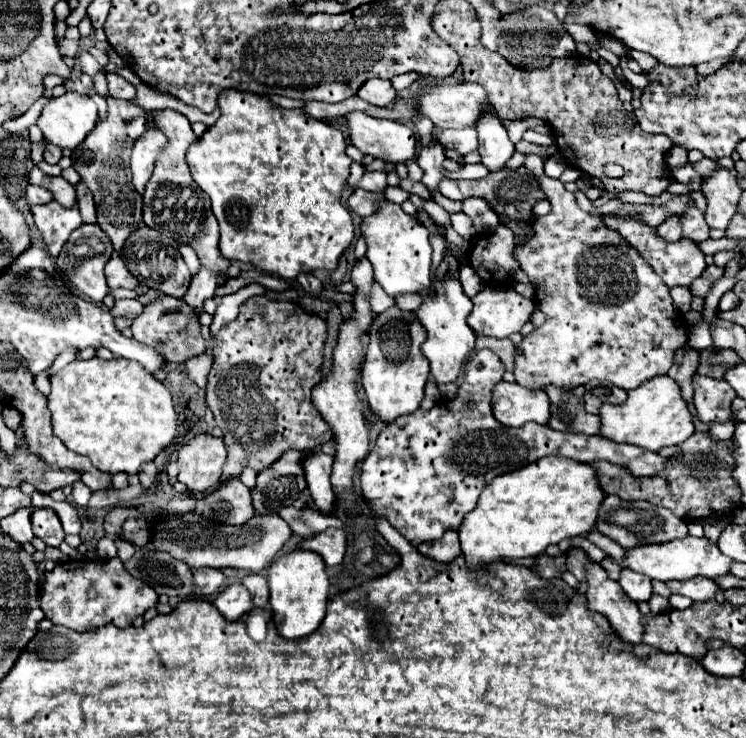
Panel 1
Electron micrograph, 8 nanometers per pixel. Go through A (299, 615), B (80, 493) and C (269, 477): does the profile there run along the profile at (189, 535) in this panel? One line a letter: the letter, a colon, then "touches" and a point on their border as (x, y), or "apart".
A: touches (270, 564)
B: apart
C: touches (264, 514)

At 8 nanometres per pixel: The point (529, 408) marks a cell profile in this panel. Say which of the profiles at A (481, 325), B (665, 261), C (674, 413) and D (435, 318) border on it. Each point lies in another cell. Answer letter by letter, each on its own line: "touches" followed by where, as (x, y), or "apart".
A: apart
B: apart
C: apart
D: apart

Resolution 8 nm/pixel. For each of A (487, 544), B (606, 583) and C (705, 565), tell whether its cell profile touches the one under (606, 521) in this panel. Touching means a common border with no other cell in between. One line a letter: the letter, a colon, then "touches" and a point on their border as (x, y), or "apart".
A: touches (598, 511)
B: apart
C: touches (656, 543)

